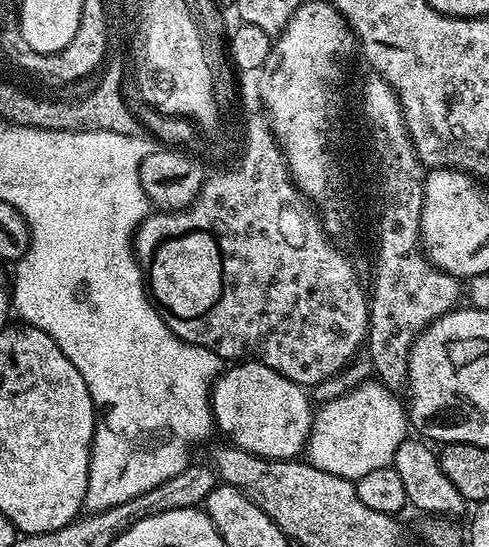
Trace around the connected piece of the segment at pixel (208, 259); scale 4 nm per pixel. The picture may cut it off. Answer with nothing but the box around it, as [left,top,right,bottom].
[147,233,229,325]

